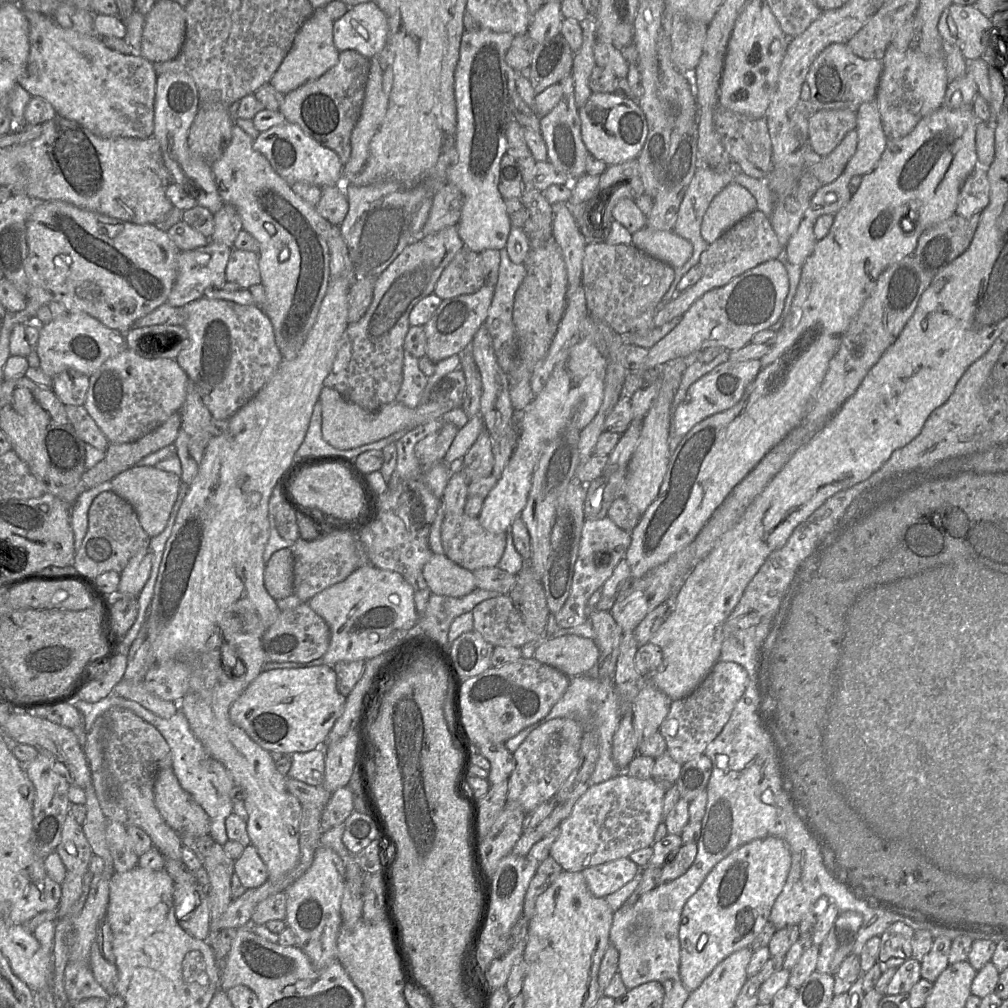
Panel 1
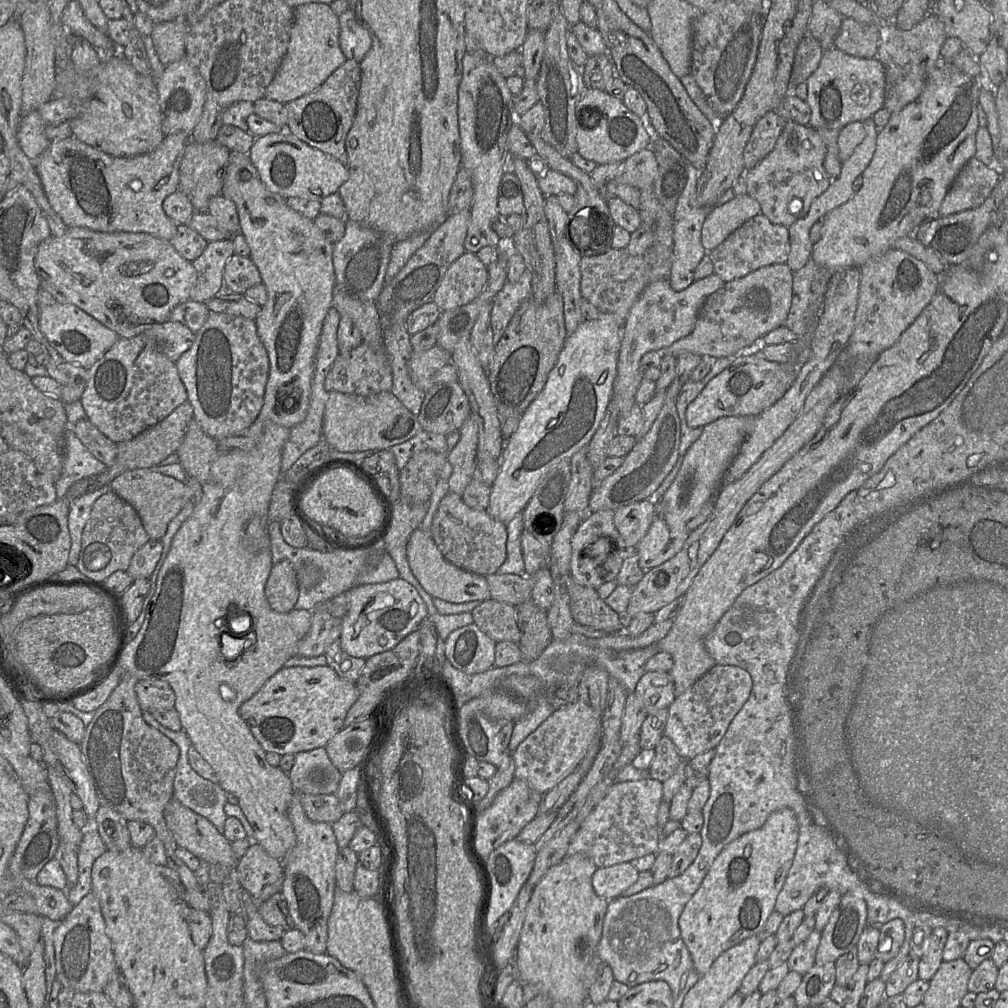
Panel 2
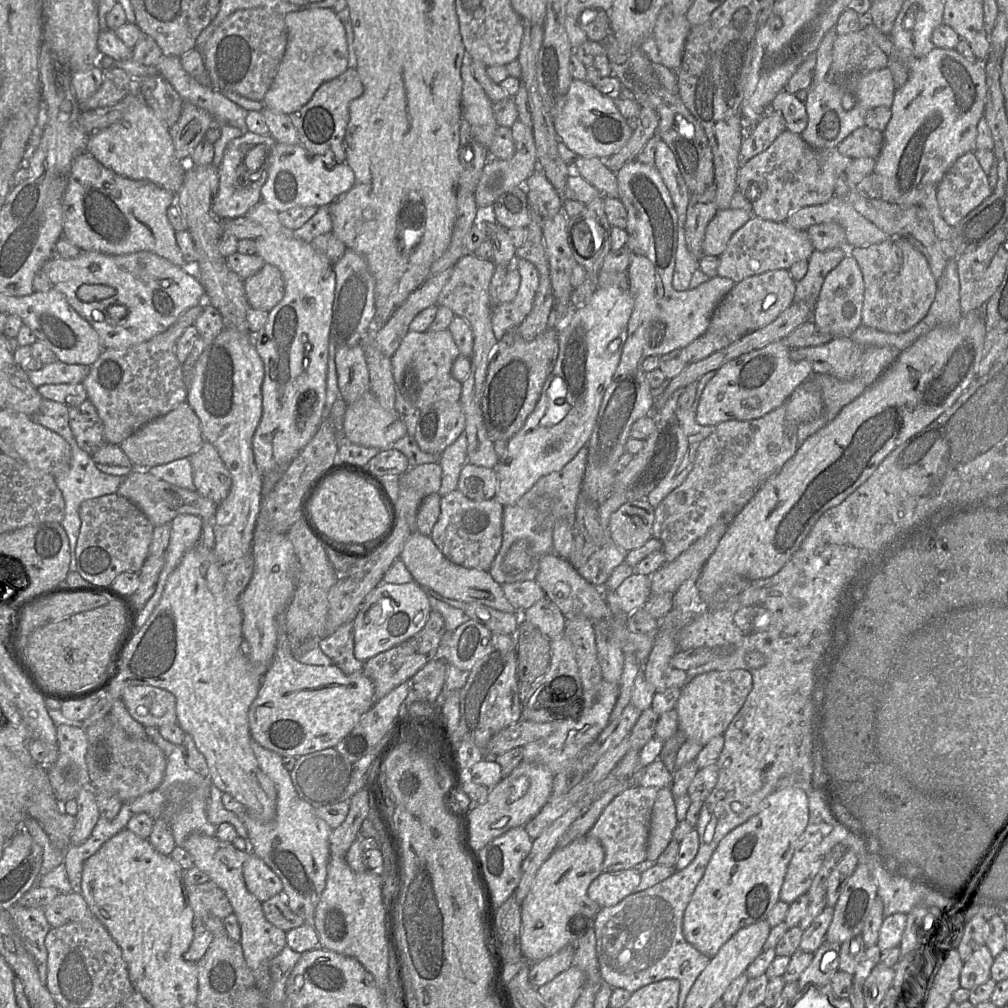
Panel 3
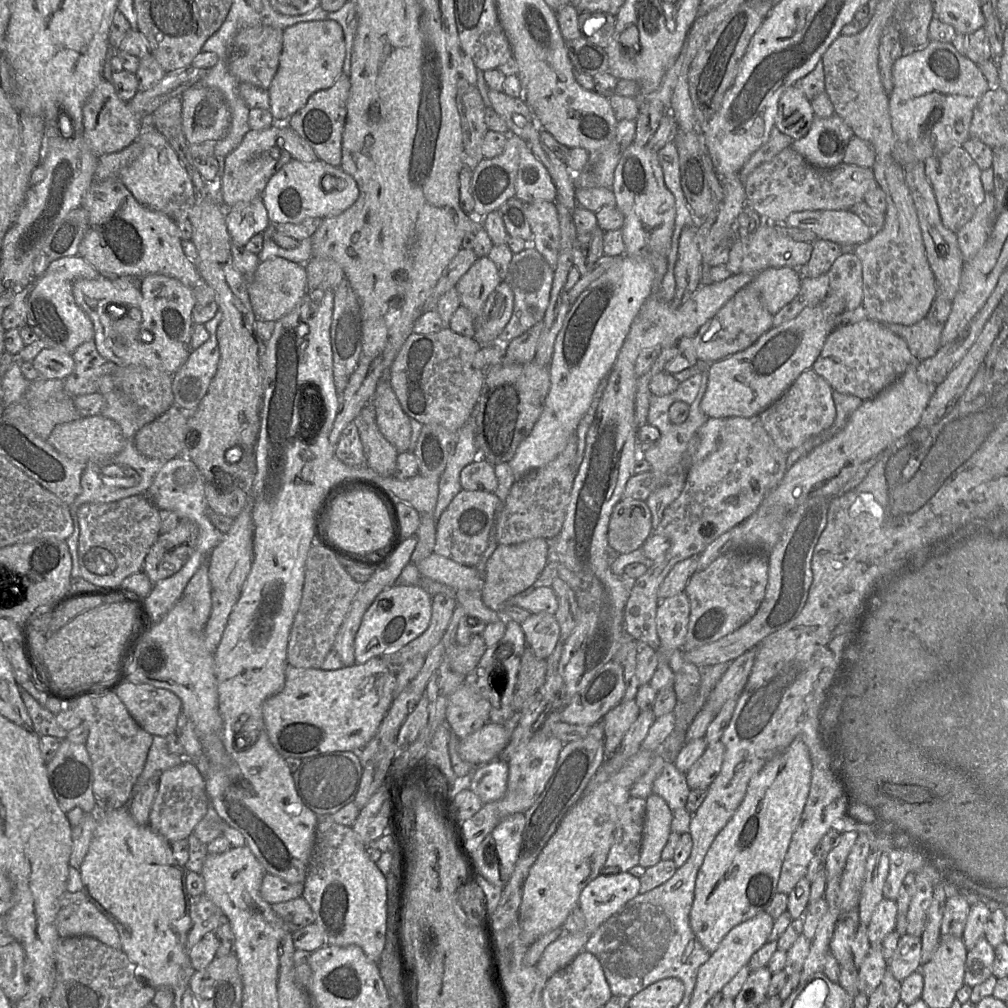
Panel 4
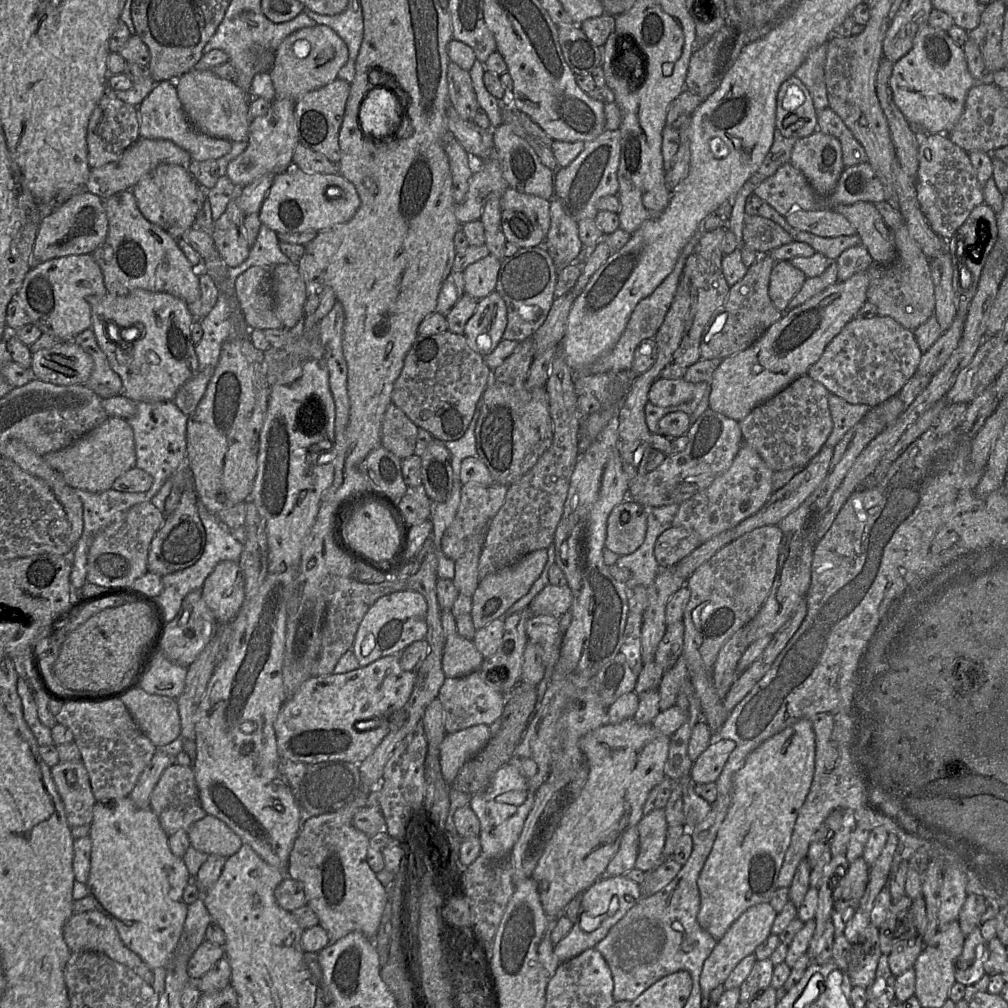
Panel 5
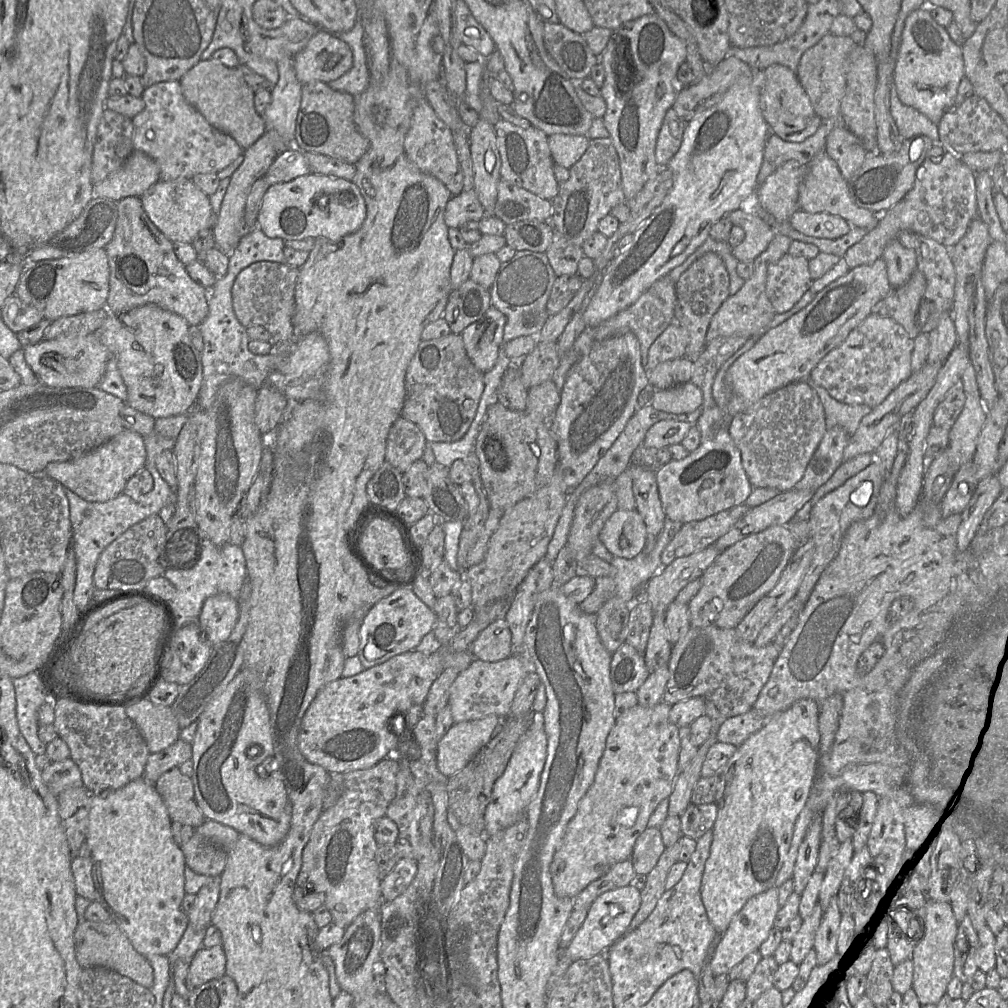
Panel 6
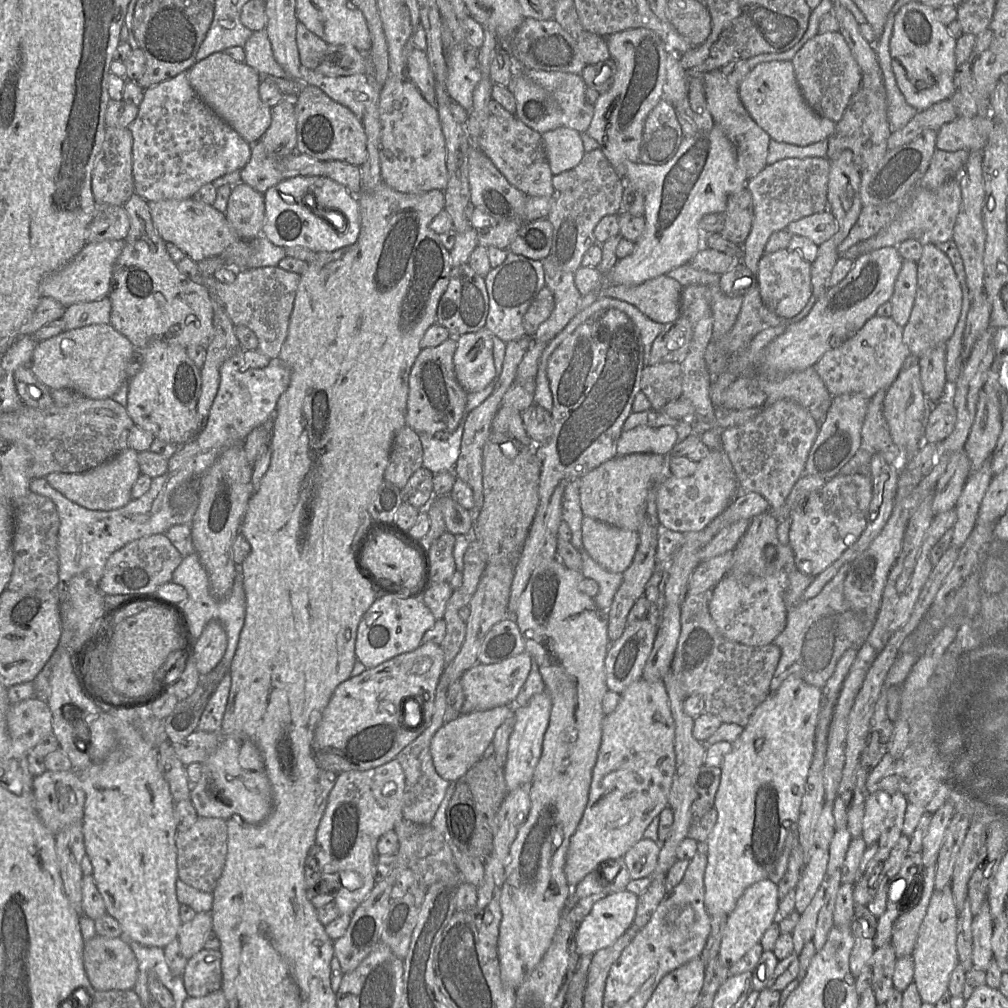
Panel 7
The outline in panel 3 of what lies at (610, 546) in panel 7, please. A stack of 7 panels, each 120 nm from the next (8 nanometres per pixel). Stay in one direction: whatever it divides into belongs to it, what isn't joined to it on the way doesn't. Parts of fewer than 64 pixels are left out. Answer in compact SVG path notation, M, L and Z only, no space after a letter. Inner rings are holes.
M646 498L621 505L609 519L613 541L627 552L644 545L652 537L654 511Z

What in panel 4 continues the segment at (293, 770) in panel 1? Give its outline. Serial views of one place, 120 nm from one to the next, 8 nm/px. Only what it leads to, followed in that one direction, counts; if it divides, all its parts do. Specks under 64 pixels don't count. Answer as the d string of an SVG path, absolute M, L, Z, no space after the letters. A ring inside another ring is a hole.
M334 751L302 759L300 767L292 774L302 802L318 816L332 815L355 800L363 767L358 752Z

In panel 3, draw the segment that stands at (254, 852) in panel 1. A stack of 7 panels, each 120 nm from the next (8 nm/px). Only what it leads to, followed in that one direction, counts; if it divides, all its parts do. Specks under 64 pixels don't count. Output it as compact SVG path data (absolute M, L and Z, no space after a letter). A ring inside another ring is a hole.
M250 854L243 865L245 884L261 903L283 891L283 883L276 873L258 856Z

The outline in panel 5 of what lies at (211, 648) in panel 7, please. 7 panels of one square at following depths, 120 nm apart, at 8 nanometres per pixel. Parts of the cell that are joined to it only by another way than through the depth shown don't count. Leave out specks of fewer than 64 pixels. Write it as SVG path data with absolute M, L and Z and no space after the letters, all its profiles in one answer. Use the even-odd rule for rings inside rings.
M239 563L217 564L205 580L201 595L218 624L228 624L245 601L245 582Z

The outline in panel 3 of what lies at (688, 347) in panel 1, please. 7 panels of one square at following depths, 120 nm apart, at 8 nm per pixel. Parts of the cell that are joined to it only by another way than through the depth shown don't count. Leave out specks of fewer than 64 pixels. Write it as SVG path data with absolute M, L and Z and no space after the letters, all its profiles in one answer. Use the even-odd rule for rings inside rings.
M775 269L750 276L735 283L728 294L720 301L713 312L709 328L720 330L728 326L736 326L749 333L773 322L793 302L796 281L788 269Z

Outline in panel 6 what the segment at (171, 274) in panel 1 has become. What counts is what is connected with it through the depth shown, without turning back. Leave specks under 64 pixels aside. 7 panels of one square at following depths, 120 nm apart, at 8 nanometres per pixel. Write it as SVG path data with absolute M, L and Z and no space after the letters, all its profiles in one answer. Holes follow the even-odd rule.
M144 304L121 314L107 309L97 335L115 358L127 389L127 404L155 420L188 414L202 386L201 353L189 337L187 321L156 304Z

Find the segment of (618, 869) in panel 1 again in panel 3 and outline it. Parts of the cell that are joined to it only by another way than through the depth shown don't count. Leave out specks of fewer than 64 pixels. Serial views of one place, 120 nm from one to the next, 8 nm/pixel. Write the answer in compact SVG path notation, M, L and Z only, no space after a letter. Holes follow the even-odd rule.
M633 869L602 872L589 885L587 895L601 908L614 906L633 894L640 881L640 874Z

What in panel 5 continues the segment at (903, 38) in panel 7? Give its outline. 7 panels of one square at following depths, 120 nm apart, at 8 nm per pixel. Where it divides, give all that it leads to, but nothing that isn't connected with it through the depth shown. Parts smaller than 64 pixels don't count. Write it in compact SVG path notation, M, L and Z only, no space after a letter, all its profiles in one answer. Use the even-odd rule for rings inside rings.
M926 24L916 34L910 51L894 63L890 77L890 88L895 105L905 119L926 134L947 134L958 122L963 113L968 91L977 83L991 83L991 73L975 80L967 67L963 47L958 46L947 32Z

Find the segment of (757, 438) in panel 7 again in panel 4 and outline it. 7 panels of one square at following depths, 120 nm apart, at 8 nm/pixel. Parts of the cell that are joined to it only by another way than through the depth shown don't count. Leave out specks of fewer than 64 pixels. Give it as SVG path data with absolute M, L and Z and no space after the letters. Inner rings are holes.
M812 369L802 372L778 400L758 415L776 446L787 454L811 436L829 428L835 416L832 388Z

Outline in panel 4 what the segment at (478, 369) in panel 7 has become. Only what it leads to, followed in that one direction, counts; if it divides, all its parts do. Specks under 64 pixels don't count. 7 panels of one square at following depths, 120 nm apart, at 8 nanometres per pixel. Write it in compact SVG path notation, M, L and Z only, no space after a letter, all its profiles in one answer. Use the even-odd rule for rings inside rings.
M502 281L488 296L482 314L475 322L473 339L480 347L497 343L499 334L511 318L513 303L513 291Z

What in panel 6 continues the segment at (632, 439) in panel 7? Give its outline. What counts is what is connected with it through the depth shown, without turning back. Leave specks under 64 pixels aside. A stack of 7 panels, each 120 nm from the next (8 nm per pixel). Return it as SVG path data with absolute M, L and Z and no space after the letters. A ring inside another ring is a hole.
M661 420L648 429L642 446L658 450L681 443L692 426L692 423L684 421Z

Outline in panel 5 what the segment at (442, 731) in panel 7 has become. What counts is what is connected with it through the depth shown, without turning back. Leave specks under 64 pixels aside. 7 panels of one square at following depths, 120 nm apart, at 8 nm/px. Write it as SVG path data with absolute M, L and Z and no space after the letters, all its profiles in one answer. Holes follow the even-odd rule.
M479 724L447 733L440 746L440 766L444 779L452 783L463 765L491 739L491 725Z

